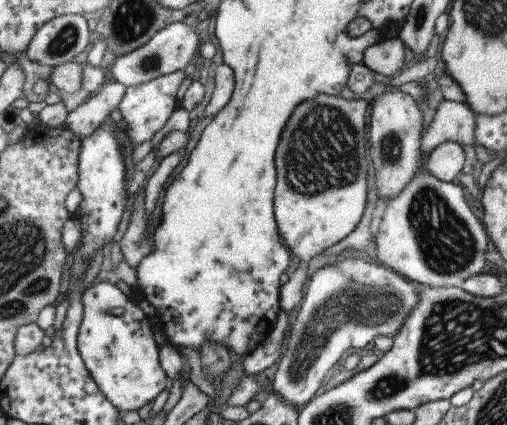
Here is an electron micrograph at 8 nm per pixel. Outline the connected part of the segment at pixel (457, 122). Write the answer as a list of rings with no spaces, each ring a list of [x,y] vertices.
[[[440,100],[432,112],[432,120],[424,125],[420,138],[418,162],[422,164],[428,153],[442,142],[455,139],[458,143],[464,142],[464,144],[472,145],[474,118],[474,114],[465,103]]]

